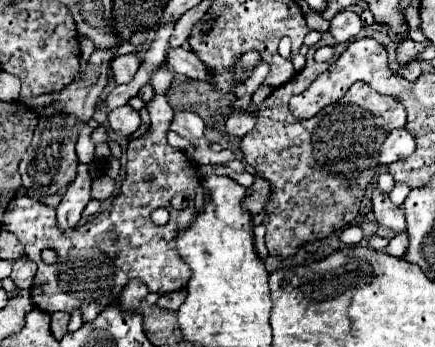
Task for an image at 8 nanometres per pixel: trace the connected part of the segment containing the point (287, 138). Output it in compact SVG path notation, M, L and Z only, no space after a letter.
M325 32L323 38L309 48L305 68L287 84L275 88L263 102L255 128L243 136L239 146L247 164L269 180L273 188L267 204L267 248L269 254L283 258L295 254L303 242L325 238L355 220L363 194L379 168L379 150L385 136L407 124L405 108L395 98L375 92L365 82L355 82L337 104L325 106L317 116L297 120L289 112L289 98L291 94L307 90L311 82L329 68L329 62L313 60L315 50L325 44L335 46L339 56L351 40L335 42L335 38Z

